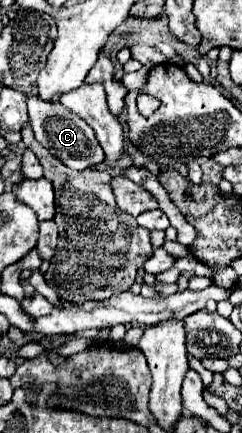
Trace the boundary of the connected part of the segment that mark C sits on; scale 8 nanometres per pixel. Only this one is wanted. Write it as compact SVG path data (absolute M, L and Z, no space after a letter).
M27 95L27 105L29 105L29 121L33 127L35 139L43 147L47 147L57 159L61 159L67 167L81 171L81 169L87 169L105 159L105 153L99 147L99 141L95 139L93 129L79 115L71 113L61 103L43 101L39 95Z

